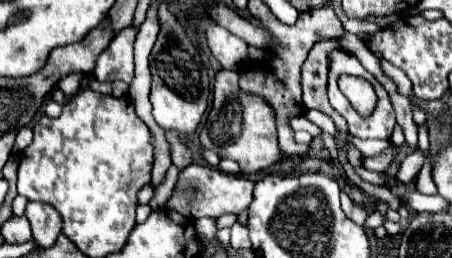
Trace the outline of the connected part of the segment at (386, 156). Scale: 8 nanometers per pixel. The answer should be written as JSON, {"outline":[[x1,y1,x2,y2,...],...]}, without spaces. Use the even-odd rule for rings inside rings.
{"outline":[[380,153,380,155,376,155,376,157,364,157,364,159,362,159,362,165,364,165,364,169,382,173,382,171,388,169,388,165,390,165,392,159,394,159,394,153]]}

